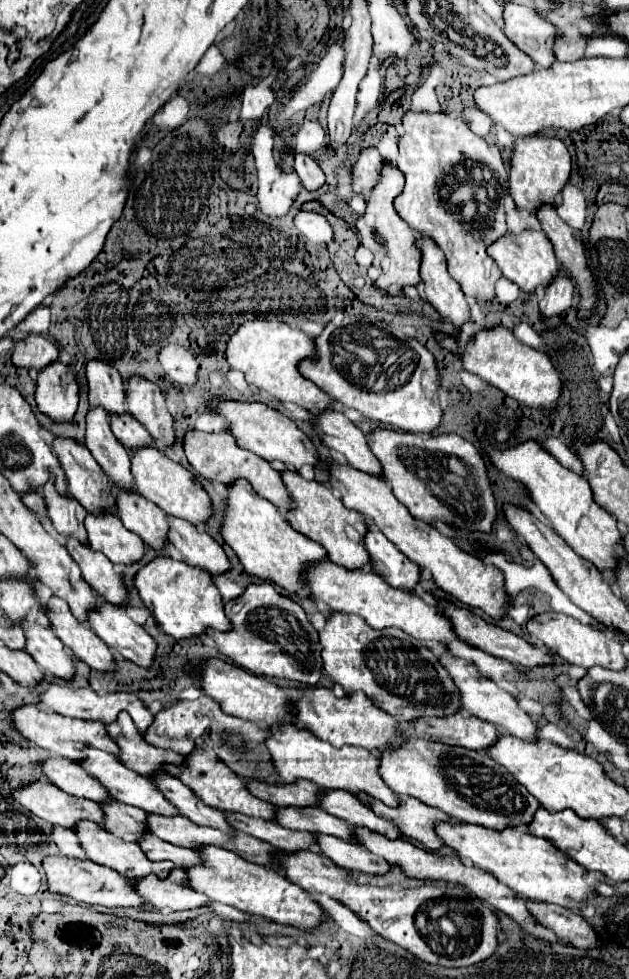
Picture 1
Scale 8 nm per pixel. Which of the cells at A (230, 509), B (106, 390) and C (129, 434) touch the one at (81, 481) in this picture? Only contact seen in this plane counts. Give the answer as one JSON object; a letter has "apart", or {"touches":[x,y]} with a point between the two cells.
{"A":"apart","B":"apart","C":"apart"}

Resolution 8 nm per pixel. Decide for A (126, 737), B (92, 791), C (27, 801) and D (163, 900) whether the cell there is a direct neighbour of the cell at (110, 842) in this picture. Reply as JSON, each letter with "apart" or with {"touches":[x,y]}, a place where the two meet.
{"A":"apart","B":"apart","C":{"touches":[88,820]},"D":{"touches":[154,874]}}

